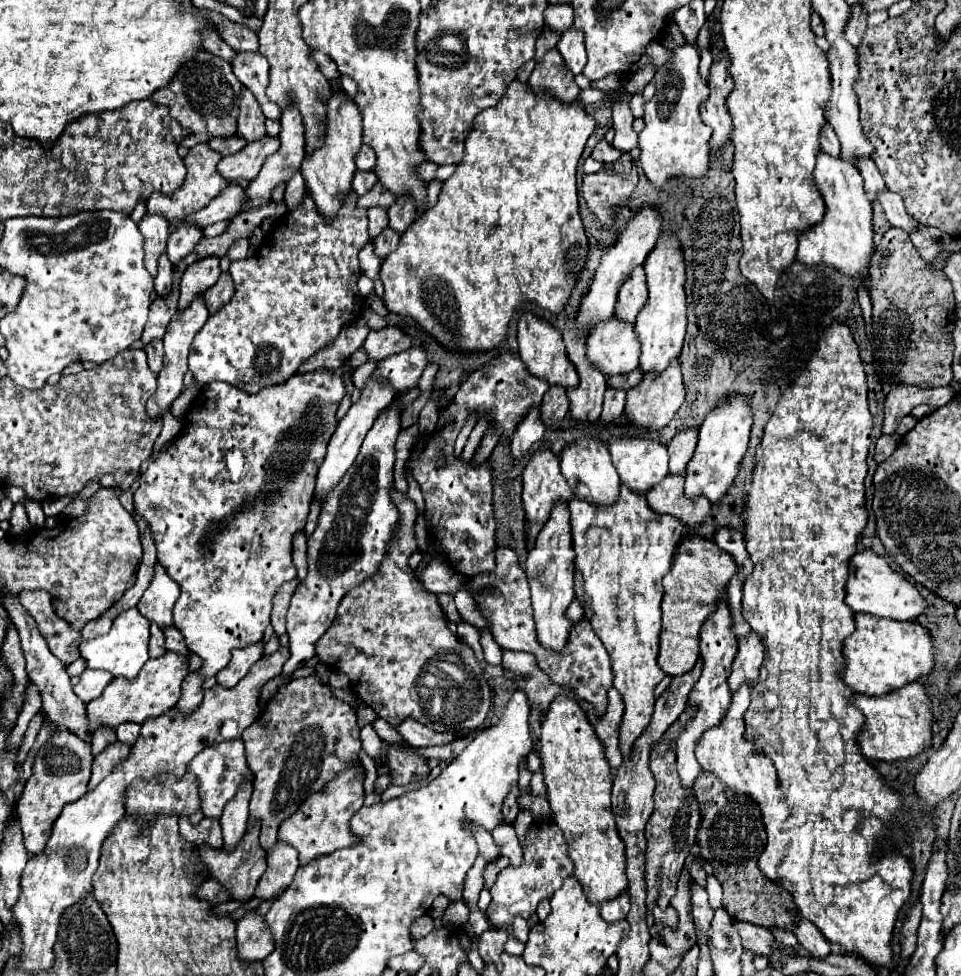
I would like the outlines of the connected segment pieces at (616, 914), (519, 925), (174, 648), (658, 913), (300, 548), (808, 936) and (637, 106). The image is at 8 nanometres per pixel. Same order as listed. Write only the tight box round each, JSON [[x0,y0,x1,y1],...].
[[600,894,630,922],[512,918,530,942],[164,628,188,658],[654,906,678,928],[294,532,308,582],[794,918,832,960],[629,92,645,118]]

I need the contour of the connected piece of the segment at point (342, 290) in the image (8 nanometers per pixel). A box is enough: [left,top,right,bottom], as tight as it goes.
[188,192,370,394]

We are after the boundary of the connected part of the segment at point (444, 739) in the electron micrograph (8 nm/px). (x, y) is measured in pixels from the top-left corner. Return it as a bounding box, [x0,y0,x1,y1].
[396,718,454,746]

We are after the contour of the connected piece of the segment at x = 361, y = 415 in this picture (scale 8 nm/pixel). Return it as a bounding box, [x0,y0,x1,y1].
[314,376,394,504]

